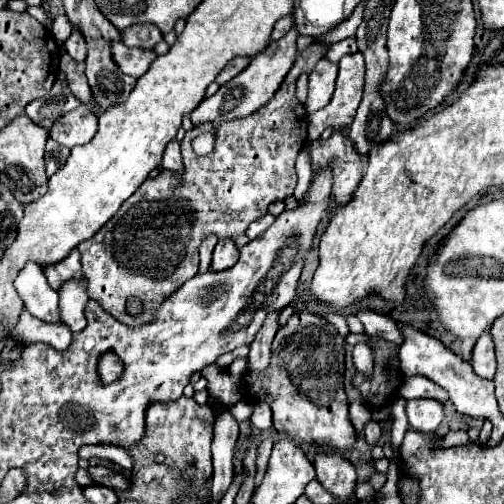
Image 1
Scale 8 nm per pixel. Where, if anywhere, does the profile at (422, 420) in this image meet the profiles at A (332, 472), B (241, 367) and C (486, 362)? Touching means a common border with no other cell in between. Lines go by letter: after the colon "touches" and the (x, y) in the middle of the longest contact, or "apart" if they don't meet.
A: apart
B: apart
C: apart

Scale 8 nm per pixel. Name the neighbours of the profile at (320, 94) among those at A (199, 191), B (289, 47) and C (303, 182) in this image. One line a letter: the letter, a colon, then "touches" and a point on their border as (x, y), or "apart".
A: touches (316, 65)
B: apart
C: apart

